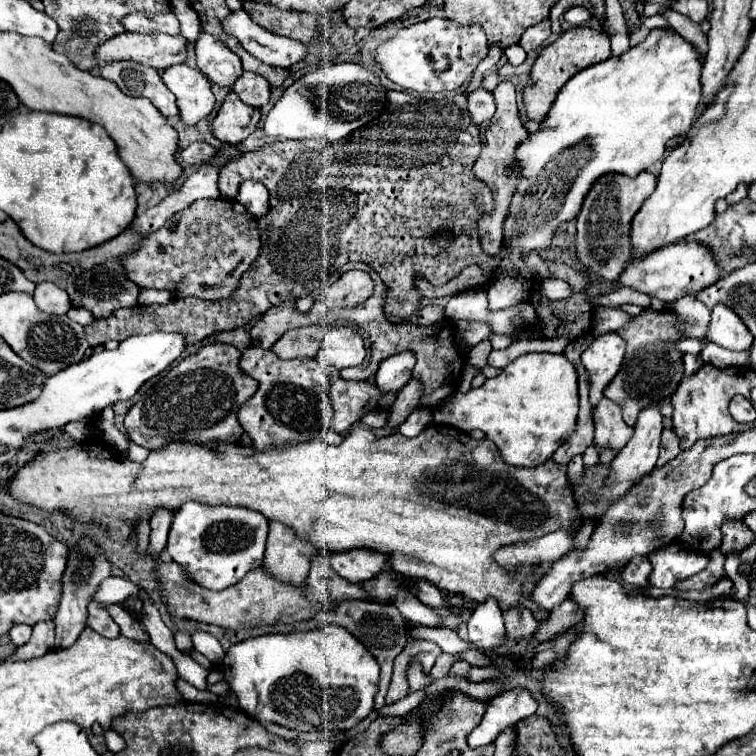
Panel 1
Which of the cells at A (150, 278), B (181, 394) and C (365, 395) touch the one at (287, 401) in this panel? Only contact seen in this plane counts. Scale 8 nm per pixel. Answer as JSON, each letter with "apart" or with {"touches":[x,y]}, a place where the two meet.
{"A":"apart","B":{"touches":[250,396]},"C":{"touches":[330,382]}}

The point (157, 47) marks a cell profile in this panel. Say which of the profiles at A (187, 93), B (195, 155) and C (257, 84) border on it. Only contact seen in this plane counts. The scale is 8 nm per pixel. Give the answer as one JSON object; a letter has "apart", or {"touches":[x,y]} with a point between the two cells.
{"A":{"touches":[172,66]},"B":"apart","C":"apart"}

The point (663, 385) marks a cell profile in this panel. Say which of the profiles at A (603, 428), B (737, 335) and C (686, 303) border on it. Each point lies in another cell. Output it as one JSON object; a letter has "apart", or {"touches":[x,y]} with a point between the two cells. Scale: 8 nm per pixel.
{"A":{"touches":[620,410]},"B":"apart","C":{"touches":[677,321]}}

